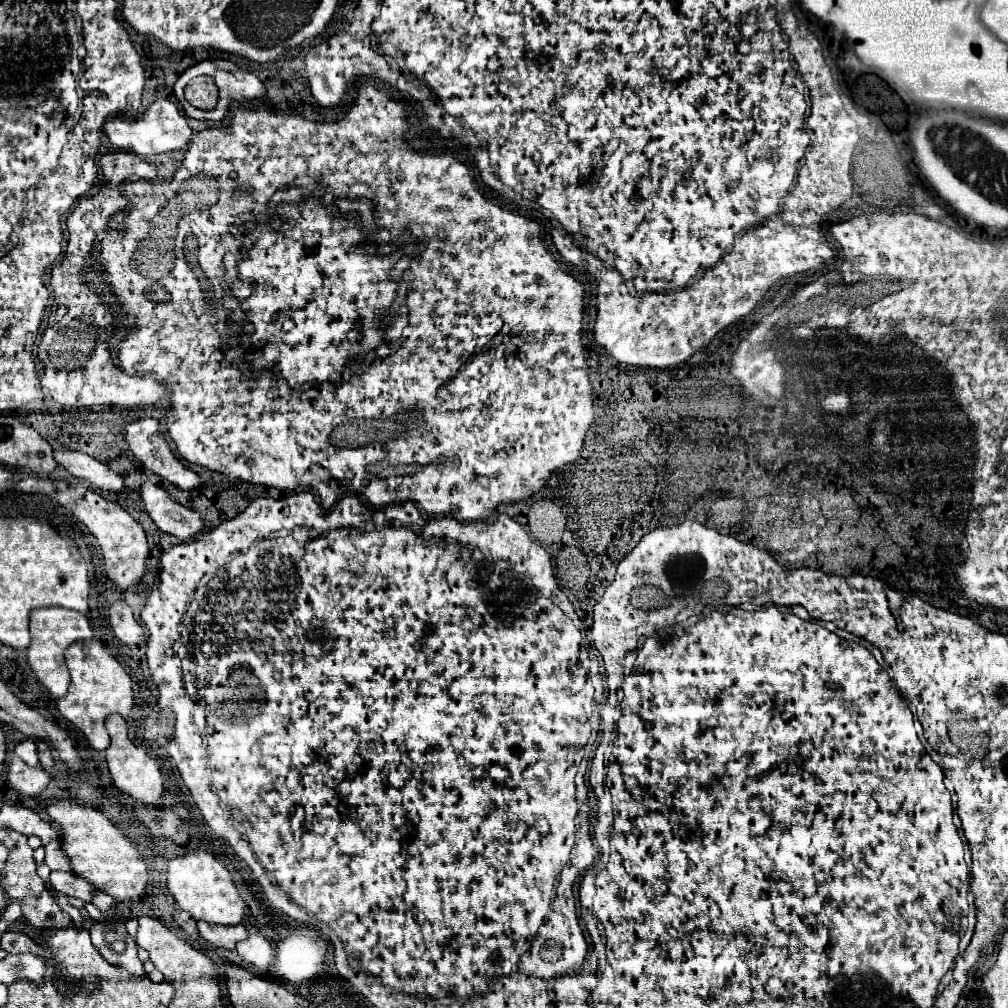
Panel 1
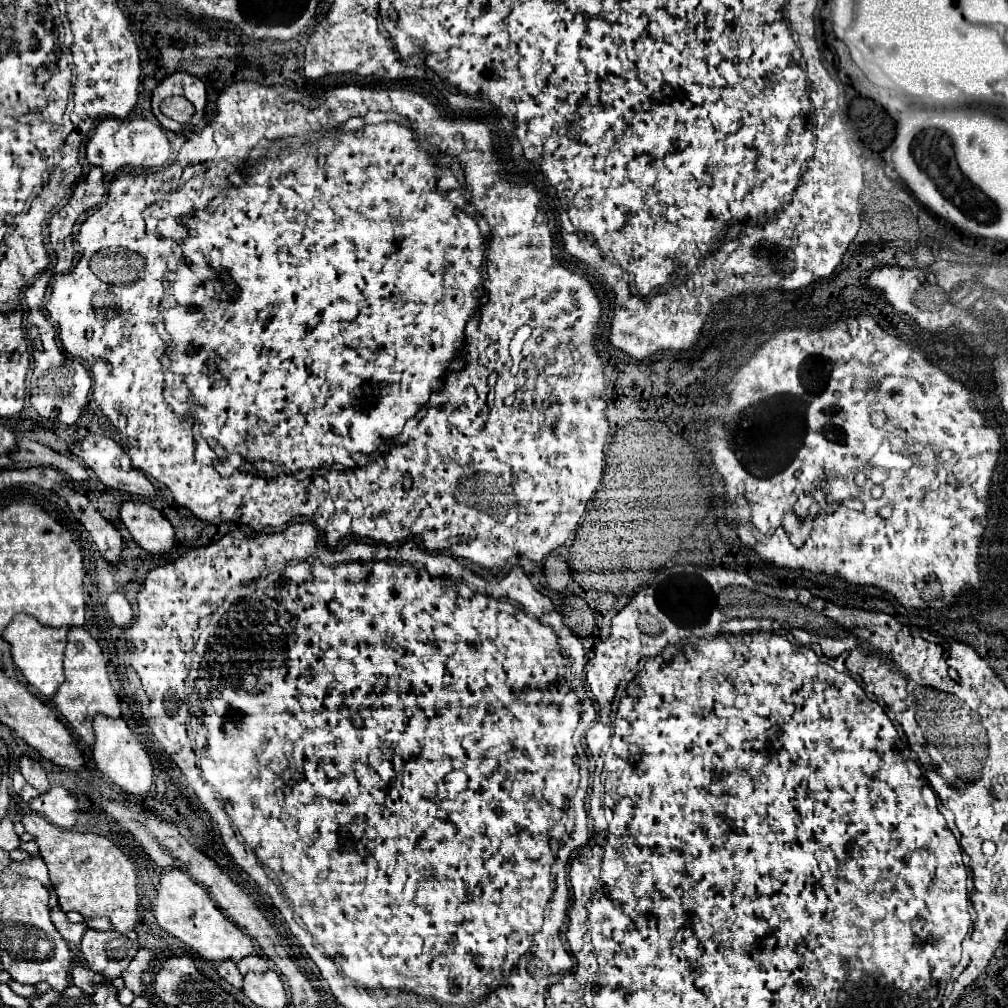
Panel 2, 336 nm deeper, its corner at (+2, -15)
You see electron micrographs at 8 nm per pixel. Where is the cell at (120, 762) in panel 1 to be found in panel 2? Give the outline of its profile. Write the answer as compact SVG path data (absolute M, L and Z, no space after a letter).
M95 716L93 730L95 730L93 758L95 762L99 762L99 770L105 776L109 776L125 792L135 794L135 796L145 796L153 784L153 764L147 752L141 748L141 744L133 736L133 732L127 728L127 724L121 718Z

